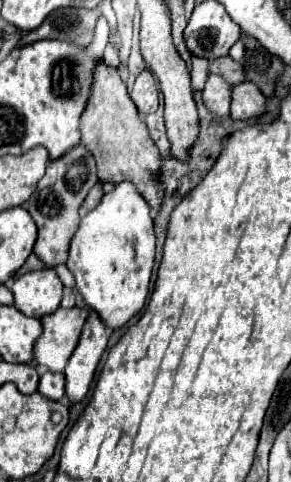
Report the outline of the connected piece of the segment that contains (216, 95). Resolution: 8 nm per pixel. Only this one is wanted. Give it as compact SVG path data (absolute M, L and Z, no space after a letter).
M209 75L203 89L205 107L217 115L229 115L231 107L231 85L223 79L223 75Z

